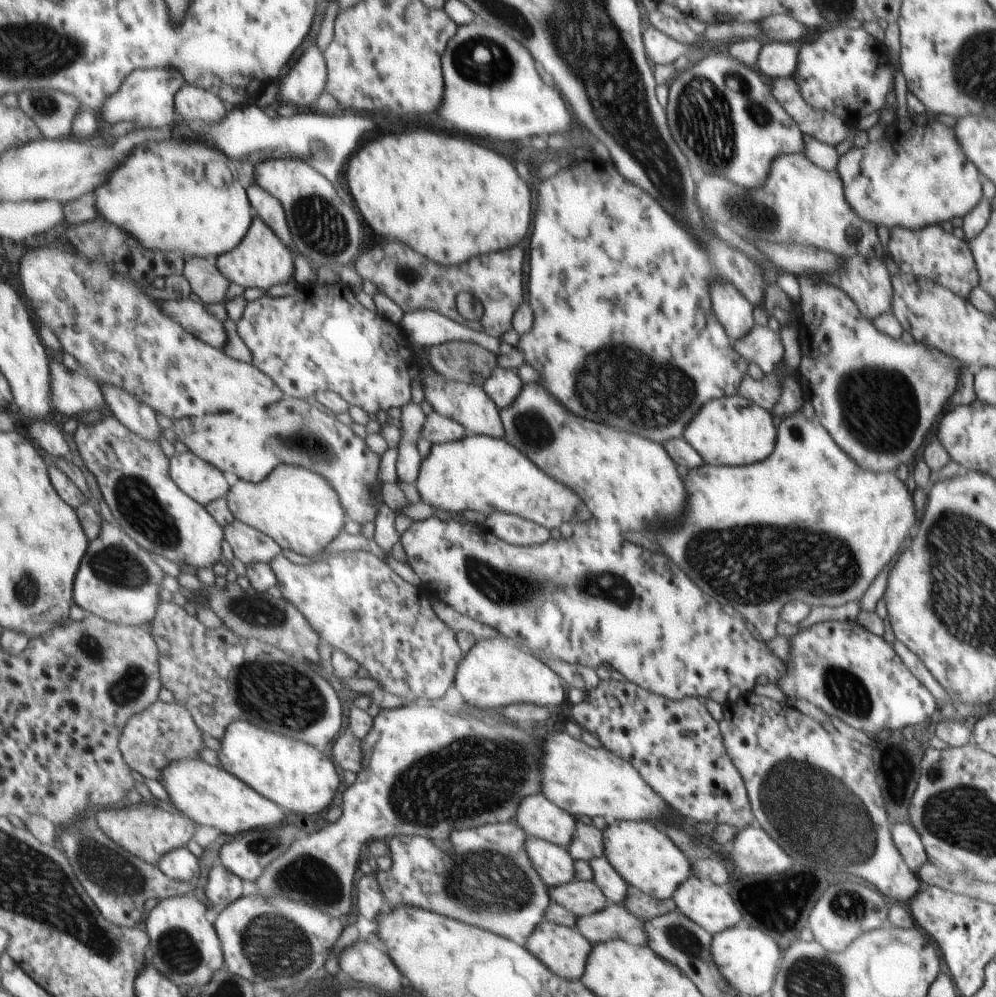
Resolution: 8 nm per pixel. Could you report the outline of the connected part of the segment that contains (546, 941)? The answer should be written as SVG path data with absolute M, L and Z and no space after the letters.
M541 920L536 928L532 930L526 941L521 944L535 958L540 959L554 975L568 981L579 980L581 973L584 972L584 966L587 964L587 956L591 952L591 944L588 939L583 938L573 926L566 927Z

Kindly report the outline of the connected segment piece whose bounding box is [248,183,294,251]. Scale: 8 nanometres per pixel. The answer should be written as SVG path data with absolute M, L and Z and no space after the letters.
M251 184L248 197L256 213L270 226L284 243L294 251L294 238L289 226L286 210L281 201L262 186Z

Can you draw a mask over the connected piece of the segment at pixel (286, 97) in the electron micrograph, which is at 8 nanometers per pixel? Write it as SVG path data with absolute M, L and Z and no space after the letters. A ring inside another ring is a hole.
M317 42L300 56L286 77L279 82L279 104L307 108L315 104L326 90L328 64Z

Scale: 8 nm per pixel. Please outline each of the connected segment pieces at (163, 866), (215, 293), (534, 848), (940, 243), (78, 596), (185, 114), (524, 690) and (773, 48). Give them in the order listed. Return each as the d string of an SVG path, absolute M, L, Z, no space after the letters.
M181 847L164 854L159 862L160 869L173 880L189 882L199 874L199 860L188 849Z
M186 256L183 274L203 304L217 304L226 300L230 280L219 270L215 259Z
M527 837L524 849L529 862L547 888L565 884L575 878L575 861L566 848L537 837Z
M929 225L919 230L899 229L888 230L887 250L896 267L905 274L923 277L953 291L962 299L977 286L976 266L973 266L967 244L959 238L953 238L951 232L941 230L939 225Z
M104 521L101 536L91 542L87 558L77 573L74 602L89 613L122 625L149 626L158 613L159 590L165 572L149 551L135 542L114 521Z
M187 83L176 94L176 112L180 122L192 125L199 120L221 123L229 113L220 96Z
M497 635L475 640L473 646L463 652L463 660L456 670L454 687L468 705L479 709L501 709L516 704L557 706L565 698L557 675L545 664L535 660L524 647Z
M762 41L755 69L768 80L791 77L797 64L799 46L795 43Z

